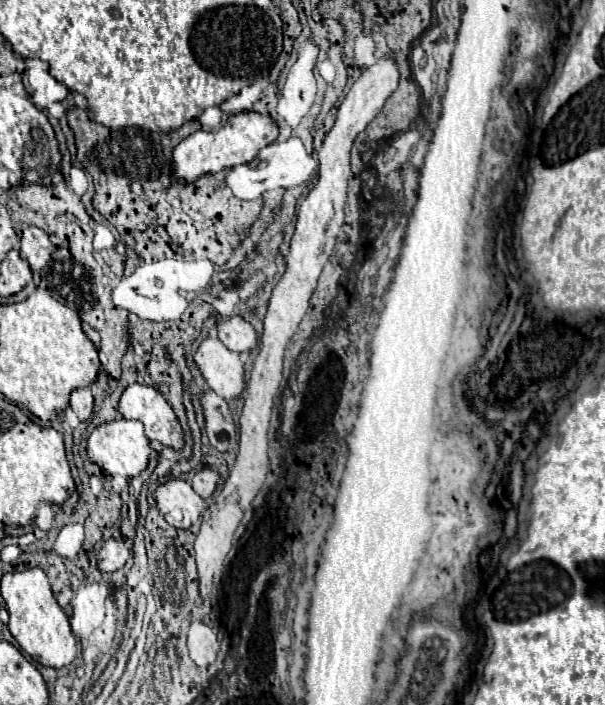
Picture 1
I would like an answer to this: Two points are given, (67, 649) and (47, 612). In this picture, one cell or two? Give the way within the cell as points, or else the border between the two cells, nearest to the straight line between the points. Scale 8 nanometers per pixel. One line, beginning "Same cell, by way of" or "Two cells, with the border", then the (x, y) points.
Same cell, by way of (61, 647)

